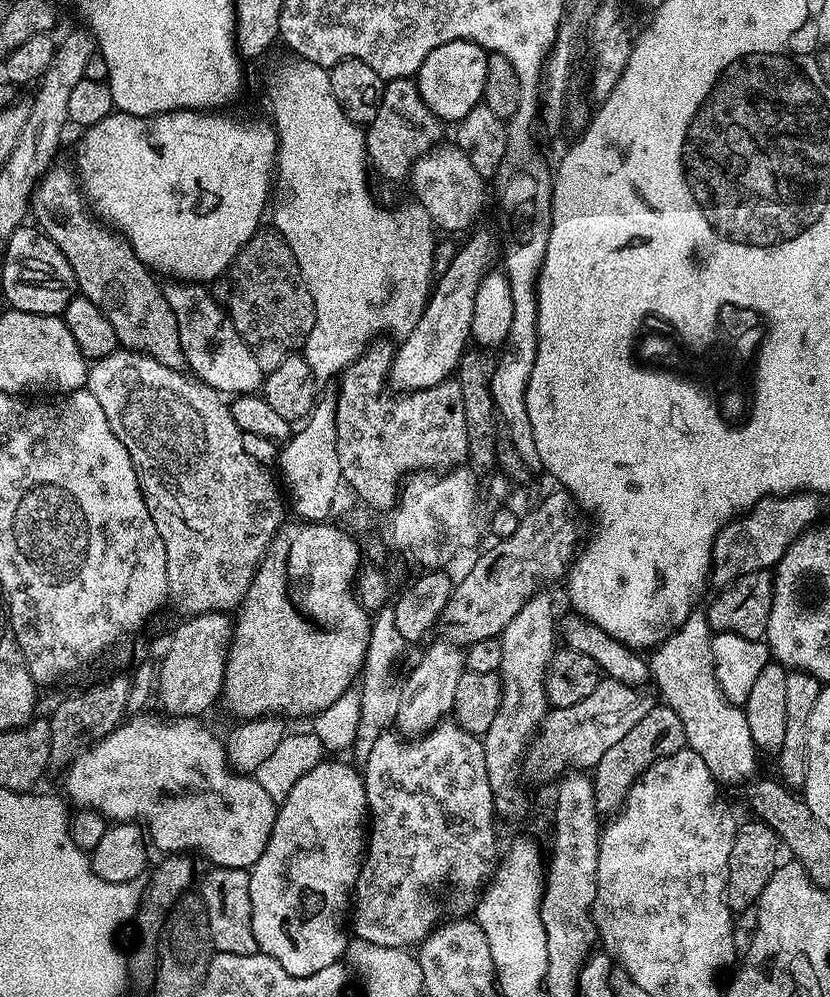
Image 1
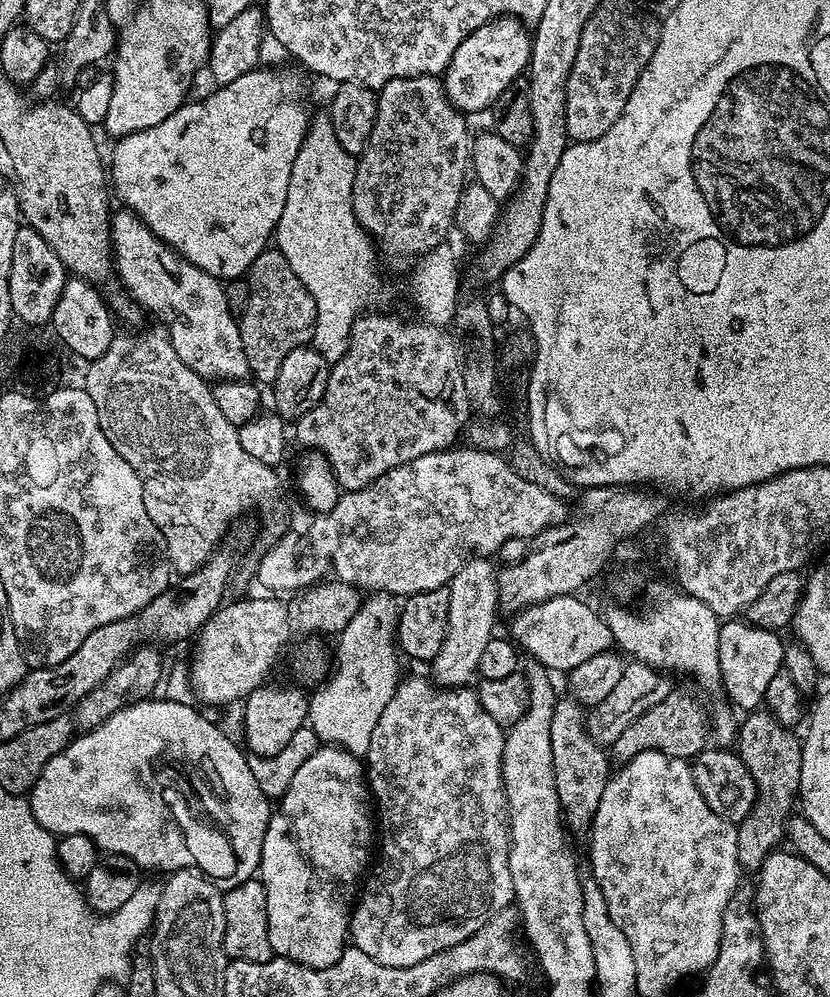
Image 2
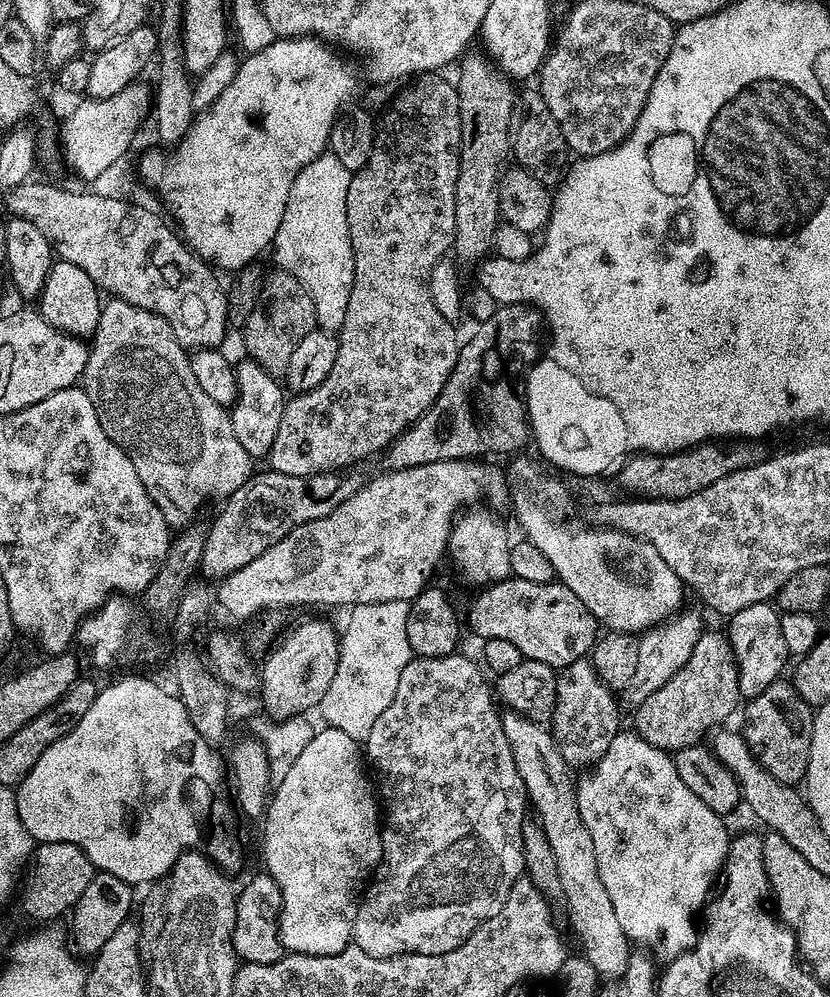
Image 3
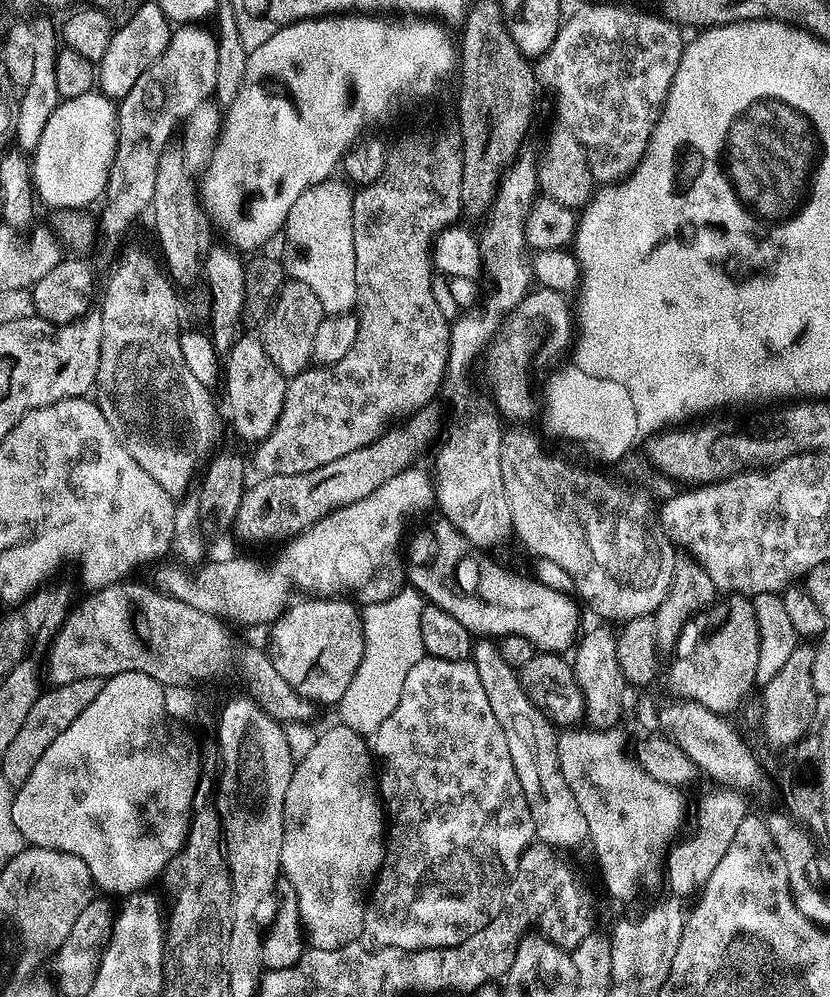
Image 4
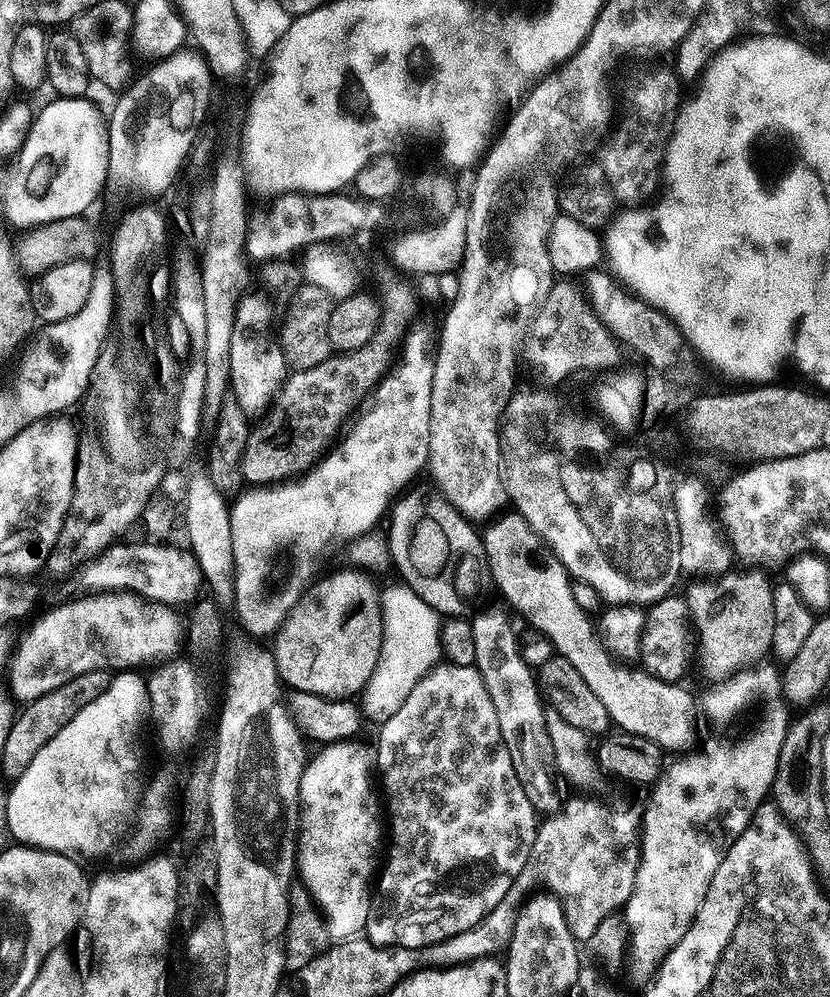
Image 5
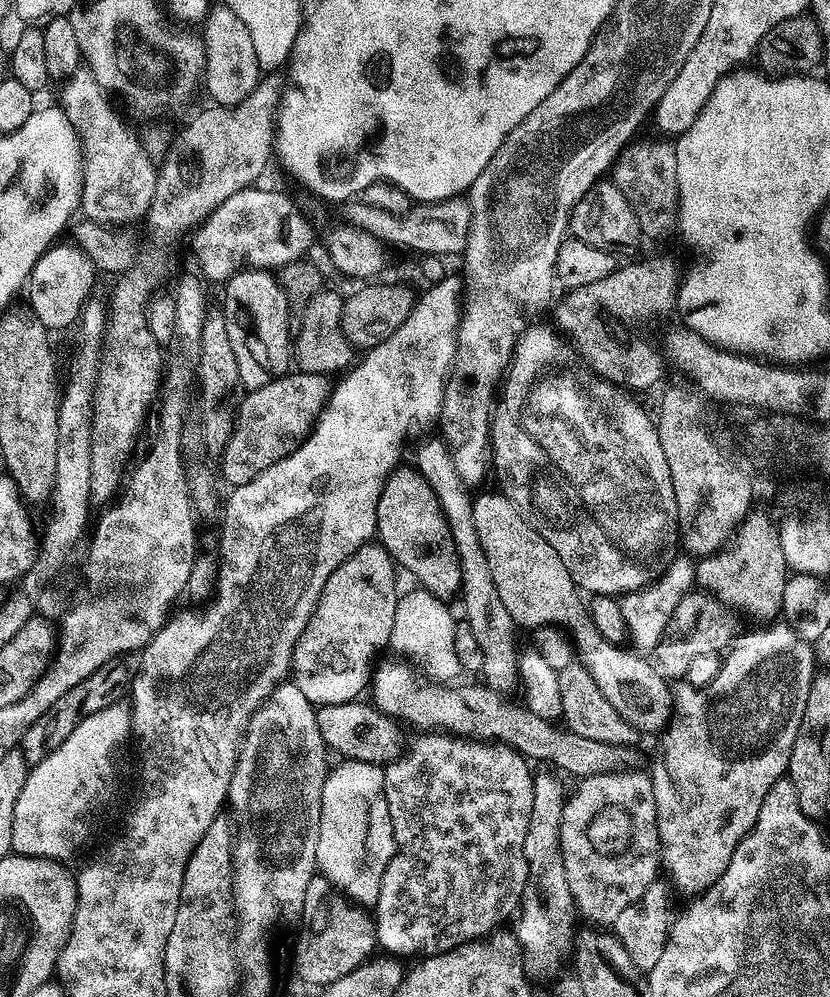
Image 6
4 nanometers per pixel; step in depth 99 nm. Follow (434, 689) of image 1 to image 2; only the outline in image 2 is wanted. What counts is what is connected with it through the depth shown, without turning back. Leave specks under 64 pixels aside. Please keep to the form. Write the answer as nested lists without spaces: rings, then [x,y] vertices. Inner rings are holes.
[[[476,554],[469,558],[456,571],[449,582],[450,590],[450,618],[446,626],[446,636],[442,638],[441,649],[436,657],[430,661],[430,676],[437,685],[445,687],[464,686],[468,679],[476,676],[478,657],[486,642],[497,631],[496,612],[498,613],[498,586],[496,585],[497,565],[492,565],[491,559]]]

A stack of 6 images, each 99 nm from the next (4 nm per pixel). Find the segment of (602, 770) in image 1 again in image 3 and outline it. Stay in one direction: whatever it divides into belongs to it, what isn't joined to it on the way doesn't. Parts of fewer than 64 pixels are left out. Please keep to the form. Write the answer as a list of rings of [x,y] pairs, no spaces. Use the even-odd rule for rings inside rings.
[[[704,630],[689,661],[666,682],[666,686],[654,690],[650,698],[635,705],[634,731],[646,742],[650,742],[650,746],[675,754],[684,747],[699,745],[704,735],[707,737],[713,730],[719,729],[723,725],[720,723],[736,707],[737,711],[741,704],[738,666],[734,650],[728,644],[728,637],[723,631]]]

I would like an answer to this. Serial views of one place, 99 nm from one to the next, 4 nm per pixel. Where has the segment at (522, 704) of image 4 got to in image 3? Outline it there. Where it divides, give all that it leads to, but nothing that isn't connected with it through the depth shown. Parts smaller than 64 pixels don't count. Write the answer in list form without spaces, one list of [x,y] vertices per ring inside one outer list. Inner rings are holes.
[[[511,710],[500,717],[518,766],[518,774],[524,783],[532,810],[536,810],[538,827],[546,834],[550,850],[554,850],[554,862],[558,870],[558,886],[568,903],[568,920],[580,939],[582,954],[594,966],[596,972],[605,981],[619,980],[626,970],[630,955],[630,941],[626,930],[618,923],[614,914],[614,905],[610,903],[610,894],[598,875],[598,858],[594,858],[594,838],[578,814],[576,780],[562,758],[560,747],[551,731],[543,723],[528,716],[519,716]],[[572,775],[572,776],[571,776]],[[629,947],[629,948],[628,948]]]

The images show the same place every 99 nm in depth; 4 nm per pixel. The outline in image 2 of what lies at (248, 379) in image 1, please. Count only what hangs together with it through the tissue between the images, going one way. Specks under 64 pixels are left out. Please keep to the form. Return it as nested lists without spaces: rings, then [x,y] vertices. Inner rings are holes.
[[[127,210],[119,211],[113,211],[110,216],[112,263],[124,291],[145,313],[153,312],[164,320],[163,327],[174,346],[174,354],[190,370],[215,381],[245,379],[249,375],[246,350],[242,350],[237,317],[228,309],[230,296],[224,293],[225,285],[159,240],[142,218]]]

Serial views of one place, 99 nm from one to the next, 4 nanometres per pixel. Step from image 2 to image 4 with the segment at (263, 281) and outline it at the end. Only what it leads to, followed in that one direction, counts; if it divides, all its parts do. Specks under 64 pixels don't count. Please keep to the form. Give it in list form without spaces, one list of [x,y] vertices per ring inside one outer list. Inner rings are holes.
[[[289,279],[278,294],[276,304],[262,325],[264,349],[285,378],[297,376],[313,363],[314,338],[326,313],[318,295],[305,282]],[[264,331],[264,332],[263,332]]]

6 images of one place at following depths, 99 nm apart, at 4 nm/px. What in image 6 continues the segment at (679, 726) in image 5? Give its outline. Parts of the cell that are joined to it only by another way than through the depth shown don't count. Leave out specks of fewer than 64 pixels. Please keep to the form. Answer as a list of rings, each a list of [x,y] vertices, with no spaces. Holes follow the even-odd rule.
[[[499,490],[484,492],[480,497],[477,495],[472,502],[472,517],[494,586],[512,621],[527,630],[545,626],[561,626],[569,630],[584,667],[598,682],[602,694],[606,694],[606,702],[610,702],[610,706],[614,706],[614,710],[618,710],[618,714],[622,714],[622,718],[626,718],[637,733],[656,734],[667,728],[673,707],[669,681],[653,665],[652,669],[643,655],[630,650],[623,652],[623,647],[602,638],[596,625],[586,615],[585,601],[584,604],[580,601],[581,593],[570,578],[570,570],[566,570],[562,558],[558,558],[558,550],[554,550],[542,534],[526,523]]]

